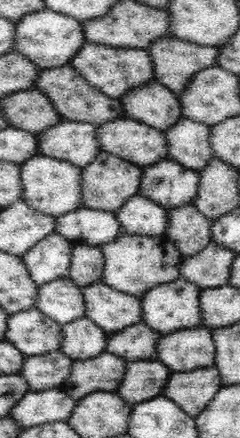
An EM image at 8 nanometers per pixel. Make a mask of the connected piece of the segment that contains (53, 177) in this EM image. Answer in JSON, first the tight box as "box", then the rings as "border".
{"box":[20,154,83,216],"border":[[[37,154],[24,160],[20,165],[23,179],[23,196],[31,208],[51,216],[59,216],[82,206],[81,190],[83,190],[82,169],[71,162]]]}

